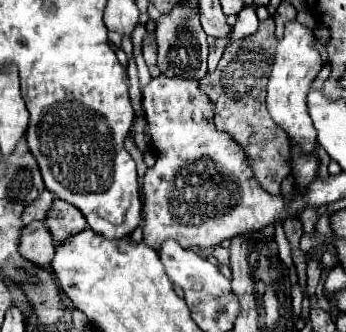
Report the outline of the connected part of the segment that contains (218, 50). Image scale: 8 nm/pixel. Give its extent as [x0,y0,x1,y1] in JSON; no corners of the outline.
[208,26,233,72]

